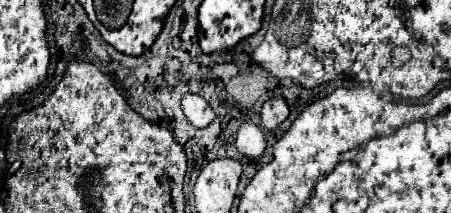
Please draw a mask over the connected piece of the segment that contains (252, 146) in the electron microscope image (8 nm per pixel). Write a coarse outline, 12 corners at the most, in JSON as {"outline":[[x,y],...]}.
{"outline":[[242,123],[234,145],[246,157],[262,155],[264,131]]}

